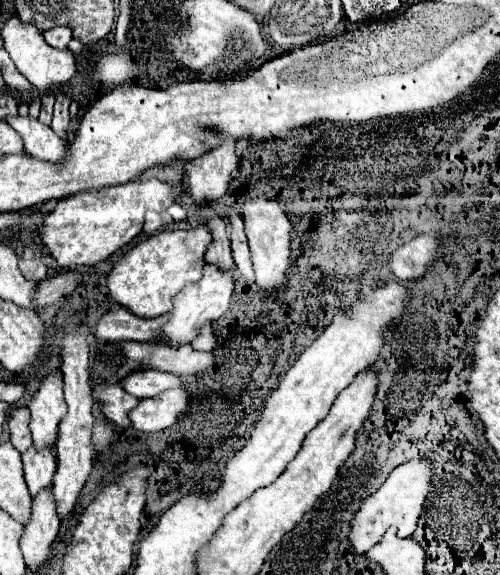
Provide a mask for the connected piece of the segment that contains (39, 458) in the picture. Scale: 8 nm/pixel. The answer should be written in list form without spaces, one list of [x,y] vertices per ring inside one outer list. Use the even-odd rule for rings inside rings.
[[[33,446],[21,454],[21,462],[23,462],[25,482],[29,486],[31,496],[37,496],[37,492],[41,488],[47,488],[53,484],[53,476],[55,476],[55,468],[57,468],[55,450],[51,450],[51,448],[37,450]]]

